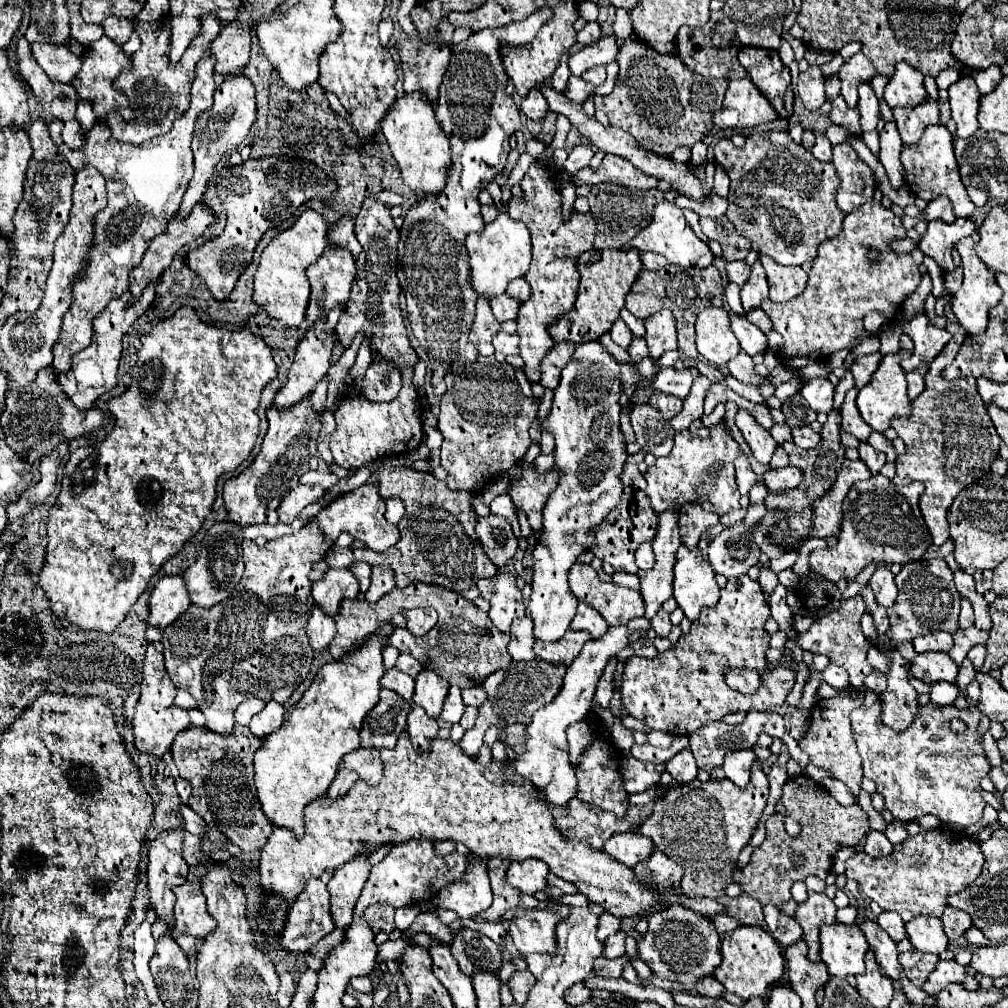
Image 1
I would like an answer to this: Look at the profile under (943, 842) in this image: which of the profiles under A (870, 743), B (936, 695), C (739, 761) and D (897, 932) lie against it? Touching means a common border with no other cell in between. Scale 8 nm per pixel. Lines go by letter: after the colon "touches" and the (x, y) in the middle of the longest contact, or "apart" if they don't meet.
A: touches (952, 827)
B: apart
C: apart
D: touches (895, 913)

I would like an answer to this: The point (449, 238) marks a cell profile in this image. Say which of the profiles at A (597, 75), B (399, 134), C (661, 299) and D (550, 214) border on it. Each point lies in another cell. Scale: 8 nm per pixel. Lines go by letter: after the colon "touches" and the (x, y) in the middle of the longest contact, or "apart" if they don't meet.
A: apart
B: touches (449, 147)
C: apart
D: apart

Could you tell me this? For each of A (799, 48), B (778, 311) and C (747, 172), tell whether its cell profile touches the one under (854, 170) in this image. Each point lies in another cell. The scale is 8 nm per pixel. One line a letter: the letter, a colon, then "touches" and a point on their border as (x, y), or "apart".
A: apart
B: touches (860, 206)
C: touches (836, 189)

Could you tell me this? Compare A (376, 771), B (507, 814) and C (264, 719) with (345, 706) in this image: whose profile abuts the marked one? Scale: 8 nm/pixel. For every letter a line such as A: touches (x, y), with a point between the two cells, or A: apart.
A: touches (346, 754)
B: touches (303, 821)
C: touches (278, 729)

